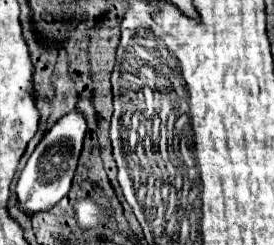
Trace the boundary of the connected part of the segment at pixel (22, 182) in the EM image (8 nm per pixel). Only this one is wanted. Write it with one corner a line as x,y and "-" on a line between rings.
75,109
69,115
61,117
59,123
53,125
53,129
49,133
45,133
45,137
41,139
41,143
35,147
35,151
31,153
25,169
19,175
17,181
17,201
19,201
19,209
25,215
35,215
35,213
43,213
53,209
71,189
71,179
75,175
77,169
77,159
83,147
83,137
85,137
87,125
83,115

